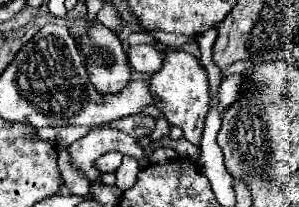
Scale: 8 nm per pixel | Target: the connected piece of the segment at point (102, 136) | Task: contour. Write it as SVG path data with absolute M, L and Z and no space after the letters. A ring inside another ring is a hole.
M97 127L91 129L83 139L77 139L69 153L73 157L73 165L77 169L81 169L91 183L97 181L99 171L95 169L95 161L97 157L101 157L103 153L109 151L119 151L123 155L131 155L135 159L143 159L145 151L139 147L137 139L133 139L127 133L121 133L113 127Z

